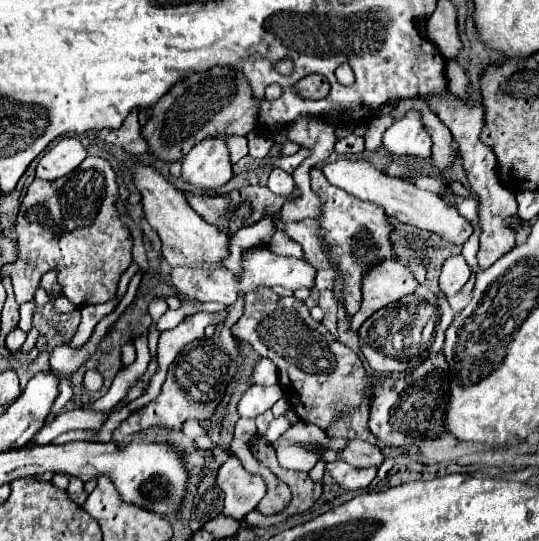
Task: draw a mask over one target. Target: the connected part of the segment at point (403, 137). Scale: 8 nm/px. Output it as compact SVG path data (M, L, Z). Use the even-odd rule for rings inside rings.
M408 110L400 120L396 120L382 138L386 150L394 154L412 154L426 158L430 156L432 140L422 124L422 114L418 110Z

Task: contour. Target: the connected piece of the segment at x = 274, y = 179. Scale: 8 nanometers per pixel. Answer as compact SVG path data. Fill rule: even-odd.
M274 168L268 178L268 188L278 196L290 196L294 192L294 178L292 174L284 172L282 168Z

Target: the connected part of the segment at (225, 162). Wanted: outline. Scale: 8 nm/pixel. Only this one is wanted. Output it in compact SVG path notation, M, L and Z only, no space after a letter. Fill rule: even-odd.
M226 138L198 142L182 160L182 178L198 190L212 190L232 178L232 162Z

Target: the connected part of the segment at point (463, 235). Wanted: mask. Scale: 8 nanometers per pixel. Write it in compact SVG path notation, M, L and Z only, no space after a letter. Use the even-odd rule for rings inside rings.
M336 158L336 160L328 162L328 164L324 164L322 172L324 172L324 176L328 178L330 184L346 190L348 194L352 194L352 196L356 196L360 200L374 202L374 204L382 206L388 216L394 216L404 224L410 224L410 226L440 234L442 238L446 238L452 244L464 244L468 240L468 236L472 234L470 222L464 216L460 216L456 208L448 206L438 194L422 190L422 188L418 188L416 184L412 184L412 182L408 182L404 178L392 178L392 176L384 174L382 170L378 170L368 160Z

